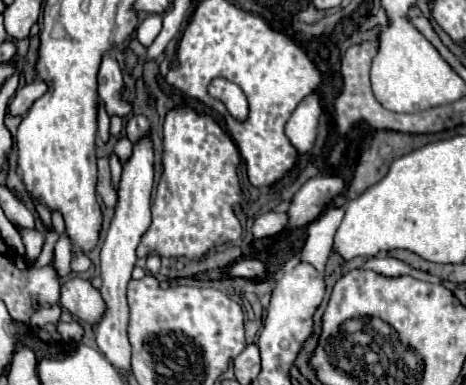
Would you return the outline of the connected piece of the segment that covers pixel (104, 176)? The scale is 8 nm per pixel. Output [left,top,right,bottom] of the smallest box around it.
[96,157,116,207]

